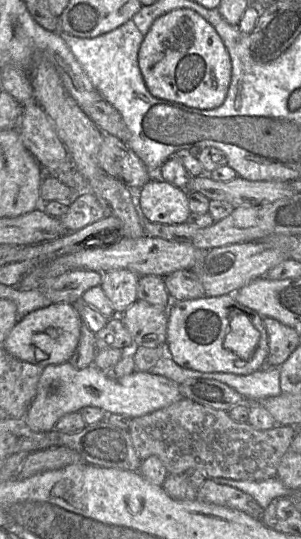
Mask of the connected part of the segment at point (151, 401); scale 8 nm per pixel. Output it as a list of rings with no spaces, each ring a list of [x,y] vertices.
[[[67,361],[48,365],[42,369],[36,396],[24,420],[31,430],[48,432],[55,429],[55,424],[61,417],[68,413],[79,412],[83,407],[98,407],[107,414],[135,418],[165,408],[180,399],[179,384],[164,376],[135,371],[122,378],[111,379],[94,365],[77,369]]]

